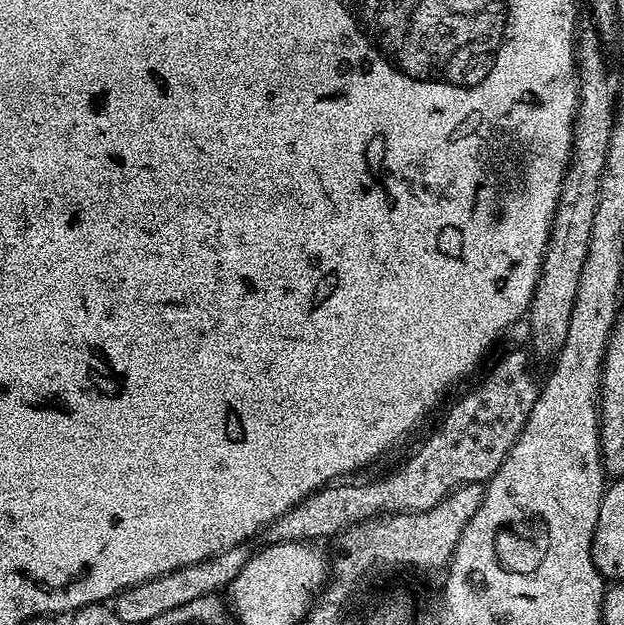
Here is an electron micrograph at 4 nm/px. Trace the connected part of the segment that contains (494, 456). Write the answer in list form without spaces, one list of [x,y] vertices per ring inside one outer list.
[[[510,351],[490,372],[487,373],[486,379],[482,379],[470,392],[467,393],[463,399],[458,399],[450,407],[450,412],[442,419],[442,424],[431,433],[426,439],[426,444],[407,461],[403,467],[395,469],[391,475],[386,475],[383,479],[374,479],[371,483],[362,483],[359,487],[338,487],[342,485],[331,485],[323,487],[320,491],[315,491],[313,495],[309,495],[308,498],[303,499],[301,503],[297,503],[287,515],[281,515],[278,519],[275,519],[268,528],[268,539],[272,543],[293,543],[295,541],[322,541],[325,535],[332,535],[336,531],[339,533],[345,532],[347,529],[359,524],[365,523],[367,519],[377,519],[387,513],[411,513],[411,512],[423,512],[435,507],[440,501],[444,501],[448,498],[457,487],[463,487],[469,483],[485,484],[496,473],[496,469],[500,469],[500,465],[508,457],[508,453],[514,447],[514,442],[520,437],[520,433],[524,429],[524,425],[528,421],[528,417],[532,413],[532,409],[536,405],[538,400],[538,393],[540,390],[539,380],[534,380],[534,375],[530,372],[530,359],[522,351]]]

